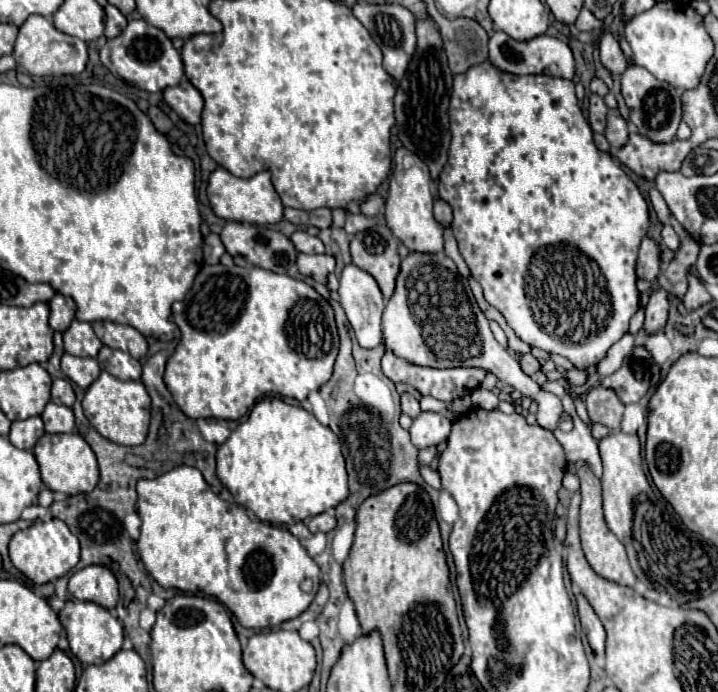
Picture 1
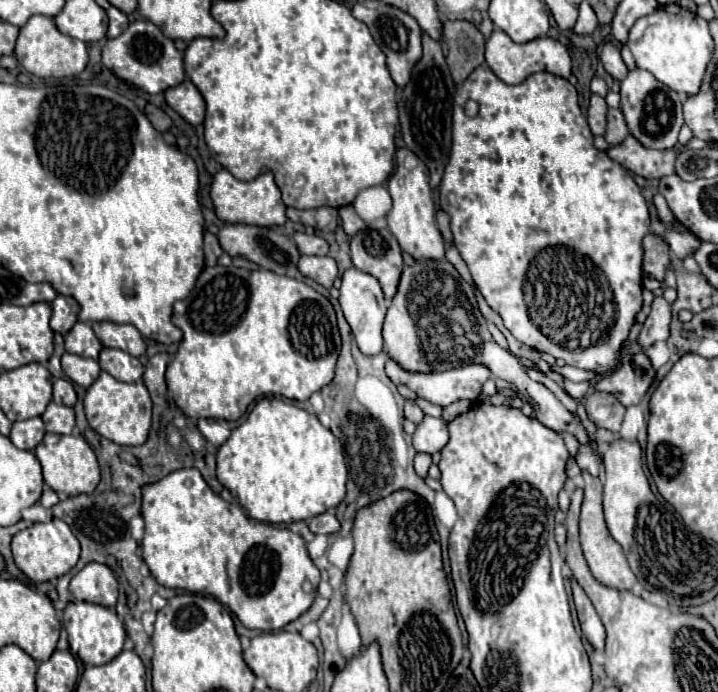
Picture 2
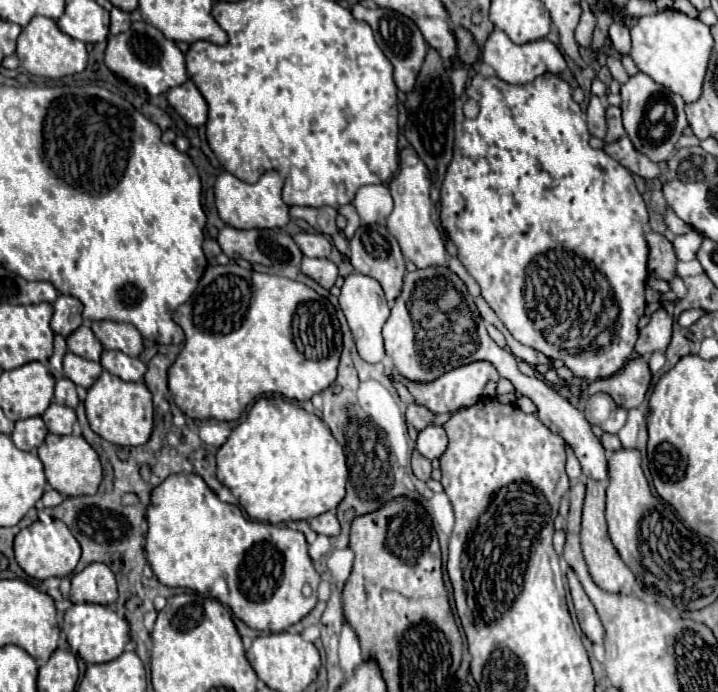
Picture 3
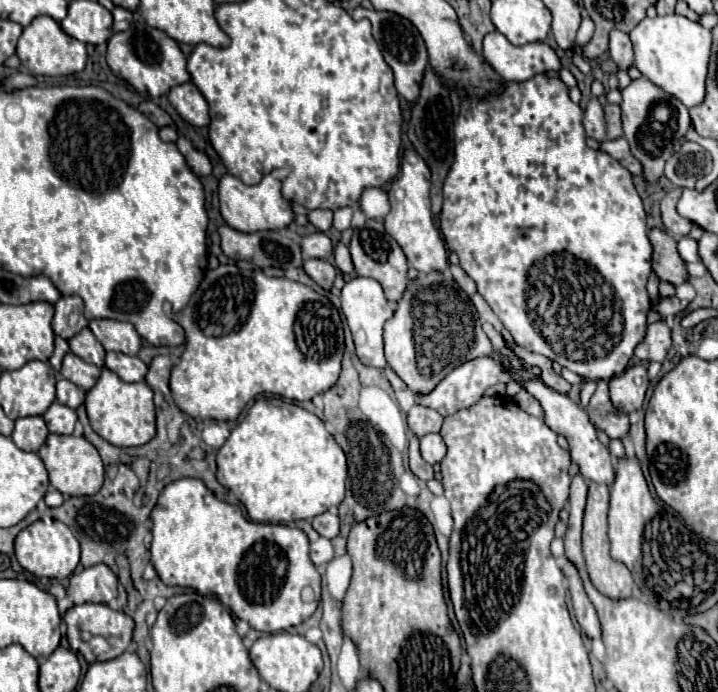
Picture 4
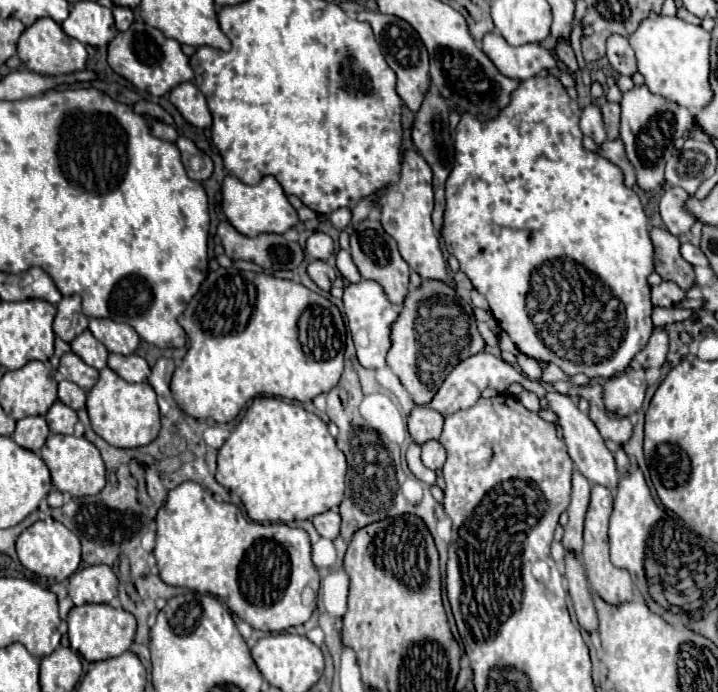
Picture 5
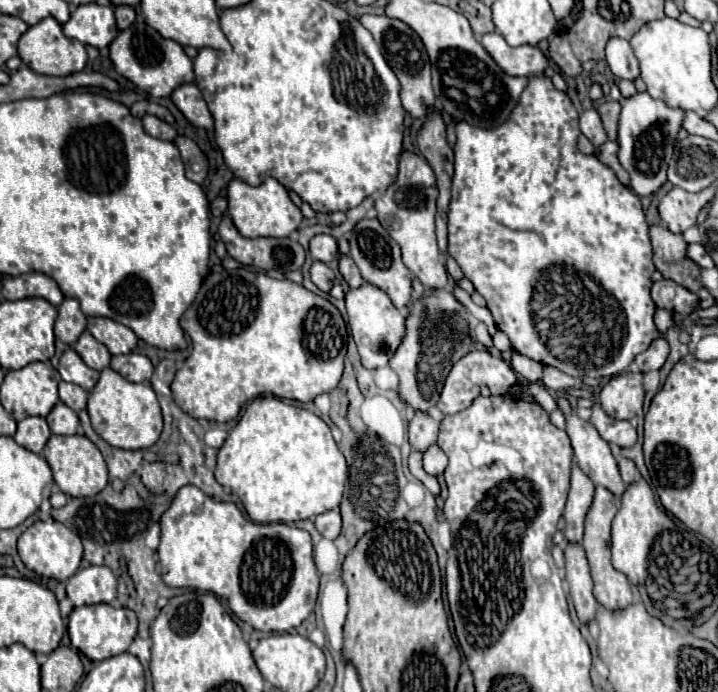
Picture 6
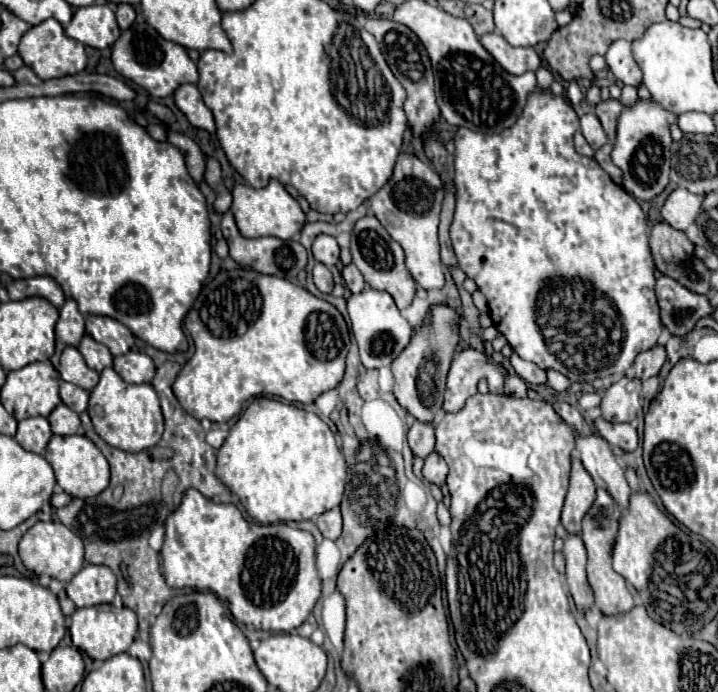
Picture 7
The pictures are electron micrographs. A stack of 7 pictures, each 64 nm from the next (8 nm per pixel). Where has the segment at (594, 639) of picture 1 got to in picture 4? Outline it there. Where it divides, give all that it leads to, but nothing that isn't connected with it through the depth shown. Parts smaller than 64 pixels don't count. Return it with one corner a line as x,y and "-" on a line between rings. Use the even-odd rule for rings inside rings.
568,560
562,568
564,576
568,578
568,584
570,584
570,596
572,596
572,604
574,604
574,614
576,614
576,620
580,624
580,628
590,636
590,638
598,638
600,636
600,622
598,622
598,614
590,602
590,598
586,596
584,592
584,586
582,586
582,578
576,570
576,566

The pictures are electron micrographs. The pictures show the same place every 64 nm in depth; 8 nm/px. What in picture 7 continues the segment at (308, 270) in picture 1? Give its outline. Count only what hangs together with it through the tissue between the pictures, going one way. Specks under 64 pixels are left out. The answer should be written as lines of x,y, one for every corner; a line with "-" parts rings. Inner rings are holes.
316,264
314,270
312,270
312,278
314,278
314,284
320,292
324,294
330,294
332,288
334,288
334,280
332,280
332,272
324,266
324,264

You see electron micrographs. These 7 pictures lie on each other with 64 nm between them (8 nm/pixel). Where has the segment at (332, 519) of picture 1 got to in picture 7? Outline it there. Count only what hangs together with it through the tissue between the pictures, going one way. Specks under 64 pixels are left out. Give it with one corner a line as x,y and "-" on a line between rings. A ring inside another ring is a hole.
332,508
324,514
318,516
318,522
316,526
320,528
322,536
324,538
330,538
330,540
336,540
342,532
342,516
340,516
340,508

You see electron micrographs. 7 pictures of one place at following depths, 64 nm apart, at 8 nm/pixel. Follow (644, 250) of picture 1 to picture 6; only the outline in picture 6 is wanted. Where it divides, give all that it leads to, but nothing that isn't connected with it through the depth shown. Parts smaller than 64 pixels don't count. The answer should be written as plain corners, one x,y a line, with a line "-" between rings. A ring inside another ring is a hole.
650,226
650,242
654,250
656,270
690,292
702,288
702,268
688,258
686,240
682,234
674,234
664,226

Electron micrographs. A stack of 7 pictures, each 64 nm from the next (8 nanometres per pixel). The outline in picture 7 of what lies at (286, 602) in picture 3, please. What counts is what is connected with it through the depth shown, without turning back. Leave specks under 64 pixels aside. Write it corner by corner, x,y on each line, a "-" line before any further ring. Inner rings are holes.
192,488
192,490
186,490
186,494
182,498
182,504
166,520
166,538
164,538
164,546
160,550
160,556
162,556
164,578
166,578
168,586
172,586
172,588
190,586
190,588
198,588
198,590
210,590
220,600
230,604
230,612
236,618
236,622
242,622
242,624
248,624
248,626
254,626
254,628
266,630
266,632
288,632
288,630
298,628
312,614
312,610
314,610
314,606
316,606
316,602
320,598
322,580
320,580
318,570
316,570
316,552
314,550
316,550
316,542
314,542
314,536
310,532
304,532
304,530
298,530
298,528
290,528
288,524
268,524
268,526
264,526
264,524
246,522
244,516
240,514
240,510
234,504
214,504
212,500
204,498
198,490

